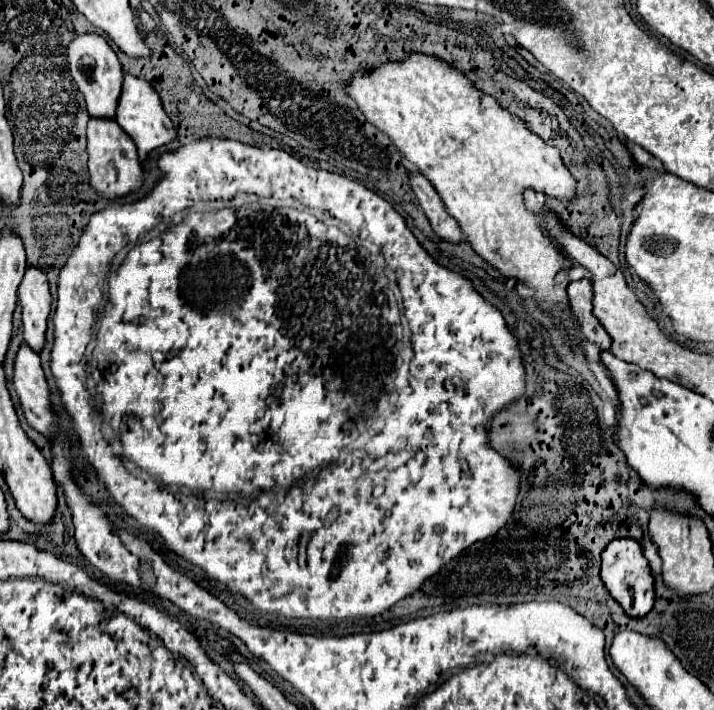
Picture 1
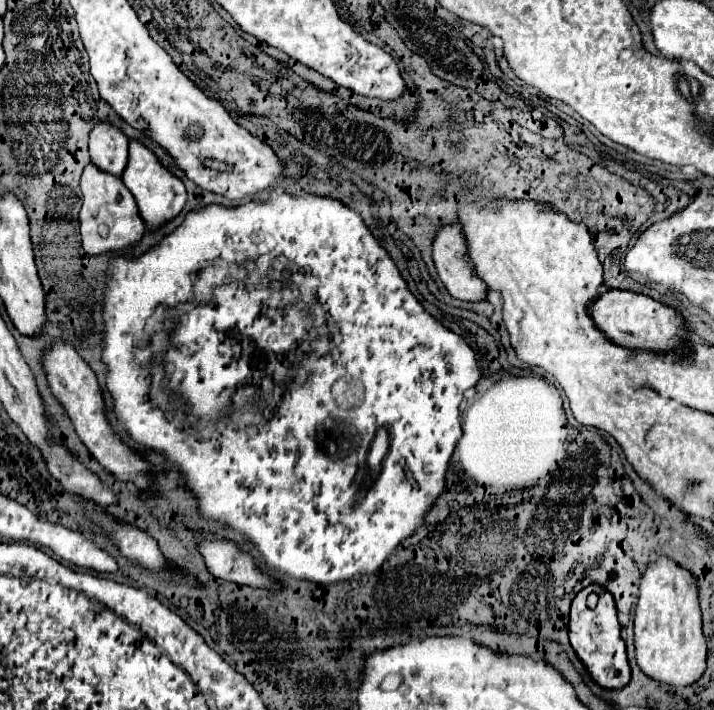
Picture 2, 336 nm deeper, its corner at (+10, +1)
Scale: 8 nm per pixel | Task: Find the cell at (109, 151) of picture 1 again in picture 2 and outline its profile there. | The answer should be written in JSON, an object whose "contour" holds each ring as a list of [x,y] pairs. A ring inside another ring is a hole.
{"contour":[[[89,162],[81,174],[81,192],[83,192],[83,206],[79,212],[79,226],[81,226],[83,248],[87,254],[93,256],[109,250],[121,250],[133,246],[141,238],[145,222],[137,210],[133,194],[119,176],[103,172],[93,162]]]}

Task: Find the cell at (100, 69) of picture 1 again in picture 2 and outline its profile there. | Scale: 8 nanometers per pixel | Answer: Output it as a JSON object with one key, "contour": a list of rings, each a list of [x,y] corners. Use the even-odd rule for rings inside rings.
{"contour":[[[95,122],[89,132],[89,154],[91,162],[105,172],[121,176],[127,166],[127,144],[125,134],[111,122]]]}

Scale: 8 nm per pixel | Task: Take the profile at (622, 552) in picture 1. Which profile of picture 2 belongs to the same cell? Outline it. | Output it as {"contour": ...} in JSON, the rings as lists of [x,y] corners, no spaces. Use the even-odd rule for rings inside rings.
{"contour":[[[589,584],[587,588],[583,588],[573,604],[571,604],[571,620],[569,620],[569,640],[571,646],[575,648],[579,660],[587,666],[589,674],[593,676],[593,680],[597,684],[601,684],[603,688],[623,688],[629,680],[631,680],[631,668],[629,668],[629,660],[627,660],[627,648],[625,648],[625,640],[621,638],[621,622],[617,618],[617,606],[613,600],[613,594],[607,592],[603,586],[595,586]],[[591,592],[599,594],[599,604],[597,608],[589,608],[587,606],[587,596]]]}

